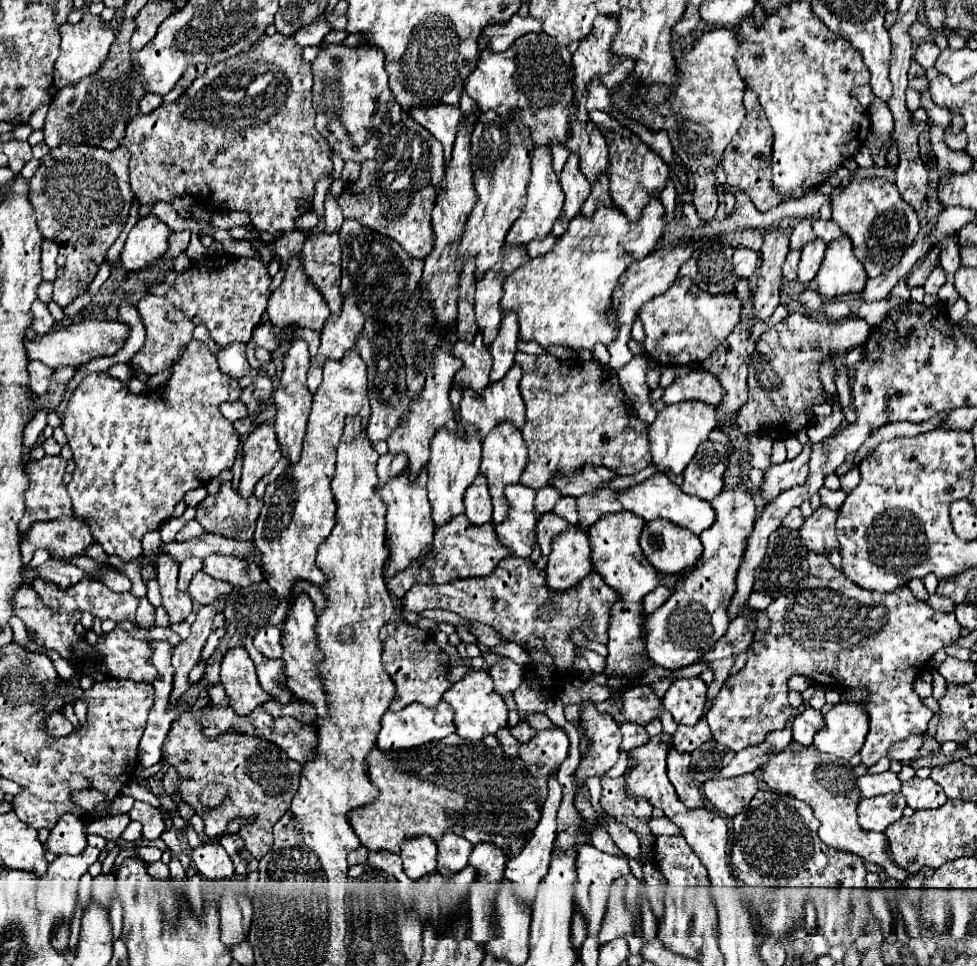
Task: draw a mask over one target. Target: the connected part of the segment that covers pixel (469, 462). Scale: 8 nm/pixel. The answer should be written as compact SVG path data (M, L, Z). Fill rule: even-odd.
M439 430L431 440L431 456L427 462L427 490L429 490L429 502L433 508L433 520L437 526L443 526L451 518L465 512L463 506L463 494L467 486L475 480L479 474L481 464L481 438L479 434L463 436L449 430Z

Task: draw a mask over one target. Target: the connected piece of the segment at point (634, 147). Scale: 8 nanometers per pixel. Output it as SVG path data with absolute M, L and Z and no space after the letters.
M593 110L593 112L589 112L589 118L595 122L595 126L599 128L599 132L603 134L603 138L609 146L607 176L609 176L609 182L611 182L611 188L609 188L611 198L623 210L623 214L627 214L627 218L631 222L635 222L635 220L639 220L639 214L641 214L643 206L647 206L649 196L653 192L659 194L663 190L671 170L657 152L653 152L637 134L633 134L629 128L621 126L609 114L605 114L601 110Z

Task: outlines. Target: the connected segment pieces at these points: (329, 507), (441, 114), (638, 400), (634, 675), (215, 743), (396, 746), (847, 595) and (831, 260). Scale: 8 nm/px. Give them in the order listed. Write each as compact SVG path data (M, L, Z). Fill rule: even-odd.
M353 348L339 362L323 366L323 382L313 396L313 410L307 422L305 446L297 464L271 482L263 496L263 510L255 528L255 548L261 554L261 570L269 574L269 586L281 596L291 598L291 588L297 580L309 580L317 586L325 584L325 574L317 568L317 546L331 534L335 526L337 504L331 492L335 472L335 450L343 436L345 418L359 416L365 431L371 415L367 398L367 372L359 350Z
M415 106L409 116L419 122L425 130L429 130L445 148L445 160L449 160L453 150L453 140L457 136L457 126L463 118L459 106Z
M635 355L621 370L617 371L617 376L621 380L623 390L633 402L637 418L645 424L651 426L655 422L655 410L651 406L651 390L645 382L645 372L647 372L647 358L644 355Z
M617 512L607 514L595 526L587 530L589 544L591 544L591 562L593 568L601 574L601 578L619 590L623 594L623 602L615 606L615 614L611 614L611 626L609 626L609 656L607 656L607 668L605 674L609 676L609 686L619 688L621 684L629 684L641 676L649 668L647 656L645 656L645 640L643 640L643 598L651 590L659 586L659 574L657 570L647 562L647 558L641 552L639 546L639 534L643 530L643 518L635 516L633 512ZM611 672L623 672L619 678L615 678Z
M181 714L173 724L171 730L167 734L167 740L163 744L163 760L167 764L173 764L179 772L181 784L179 784L179 792L183 796L185 802L189 802L195 812L203 818L205 822L205 832L209 838L219 838L225 834L225 826L235 820L235 818L253 818L257 816L255 822L247 824L241 828L239 836L245 840L245 848L253 854L253 858L261 860L273 846L273 826L275 822L289 810L291 800L299 788L299 770L301 764L291 760L281 748L277 748L273 742L263 742L261 738L247 738L247 736L239 736L239 734L223 734L223 738L215 738L215 740L207 740L203 738L203 734L199 734L199 726L195 726L195 718L199 714ZM207 784L223 784L231 790L231 796L223 800L223 804L219 808L205 808L199 802L199 796L203 792L203 788Z
M441 700L439 706L435 708L425 708L423 704L411 704L399 712L387 710L383 714L381 720L381 730L377 736L377 746L381 750L403 750L403 748L411 748L411 746L421 746L425 742L437 740L439 736L449 736L455 732L453 726L453 708Z
M809 552L809 554L807 554L807 562L809 562L809 572L807 572L807 576L803 578L803 582L799 584L799 588L797 588L795 592L791 592L791 594L785 594L785 596L775 598L775 600L769 604L769 608L765 610L767 616L769 616L769 620L771 620L771 626L769 626L767 634L763 634L761 640L755 640L755 642L749 646L749 650L747 650L747 662L745 662L745 666L741 668L741 672L727 678L727 682L723 684L721 692L719 692L717 698L715 698L715 706L707 712L707 722L709 722L709 728L711 728L713 740L715 740L717 744L723 744L723 746L727 746L727 748L733 750L733 752L739 752L739 750L743 750L743 748L747 748L747 746L761 744L769 732L773 732L773 730L783 730L783 726L787 726L787 722L789 722L789 718L791 718L791 714L793 714L793 708L791 708L791 704L788 702L789 687L787 684L791 676L801 674L801 676L805 676L805 678L809 678L809 680L813 680L813 682L817 682L817 684L837 686L837 688L841 688L841 690L867 688L867 690L869 690L869 700L863 702L863 708L869 712L869 724L871 724L871 728L869 728L867 740L865 740L865 744L863 744L863 748L861 748L859 754L861 754L861 762L869 768L869 766L877 764L879 758L887 756L887 750L889 750L889 746L891 746L893 742L905 740L907 736L913 736L913 734L923 734L923 732L927 730L927 724L929 724L929 720L933 718L933 712L931 712L927 706L923 706L921 698L919 698L919 696L915 694L915 690L913 690L913 680L915 680L915 676L917 676L915 672L923 670L925 664L933 658L933 654L935 654L939 648L945 648L945 646L953 644L953 642L959 638L961 626L959 626L959 622L955 620L955 614L943 614L943 612L933 610L927 602L917 600L907 586L899 586L899 590L893 590L893 592L887 592L887 594L879 594L879 592L873 592L873 590L865 590L865 588L853 584L851 580L847 580L845 574L843 574L841 570L833 568L831 562L829 562L823 554Z
M841 236L839 240L827 244L825 258L819 274L815 276L815 282L819 294L823 294L825 298L863 290L867 274L863 270L863 264L855 258L851 240L847 236Z

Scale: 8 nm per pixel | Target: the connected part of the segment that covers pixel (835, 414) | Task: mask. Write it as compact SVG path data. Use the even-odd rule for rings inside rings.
M835 398L833 404L833 412L827 418L813 418L813 422L807 426L807 434L811 442L823 442L823 438L829 438L841 424L843 414L839 408L839 398Z

